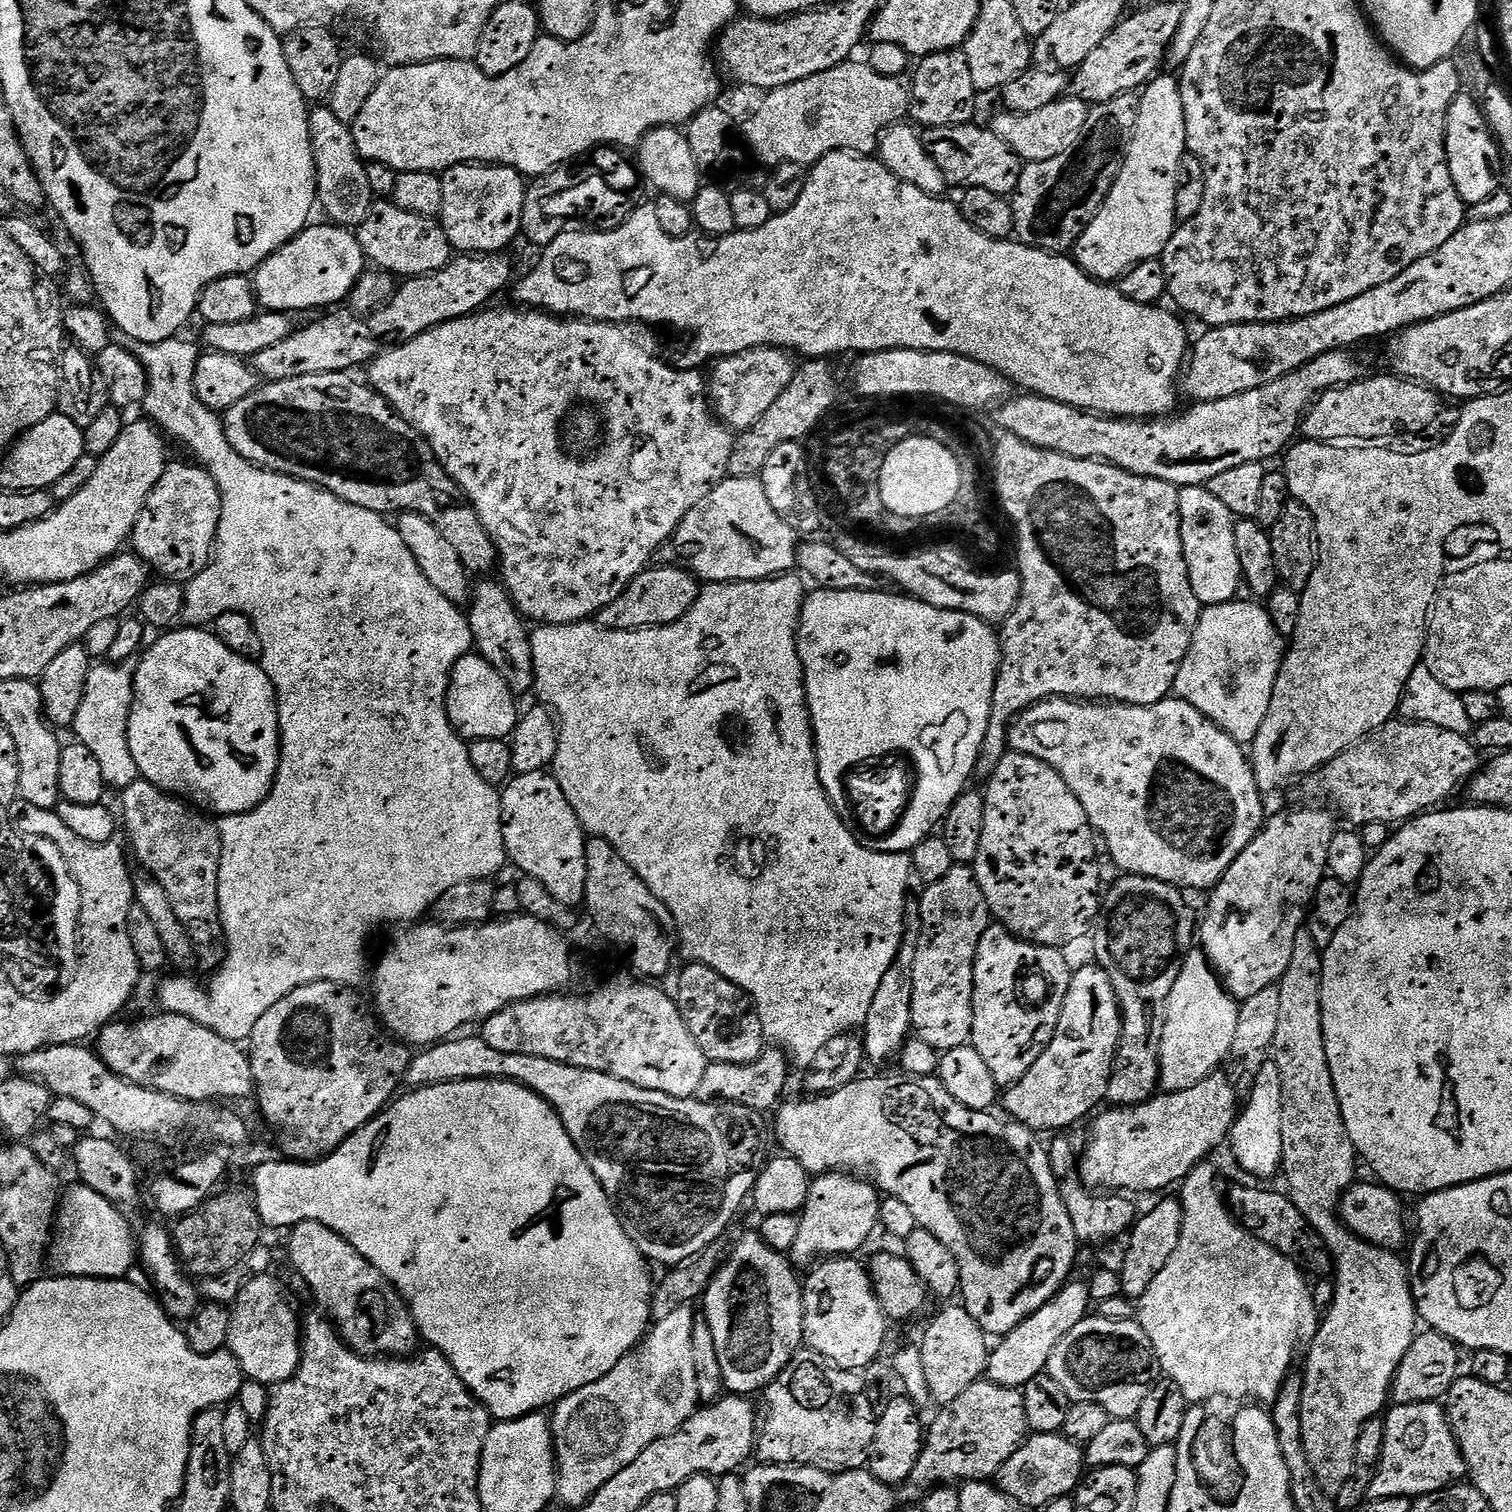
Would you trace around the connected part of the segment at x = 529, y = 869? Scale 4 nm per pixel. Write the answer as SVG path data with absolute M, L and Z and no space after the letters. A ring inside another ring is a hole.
M551 771L521 772L513 775L507 781L504 793L500 796L500 821L502 829L502 848L507 859L512 860L521 869L523 875L533 876L558 902L569 906L584 904L584 891L586 890L586 833L580 824L578 814L566 802L566 794L562 786L557 782Z

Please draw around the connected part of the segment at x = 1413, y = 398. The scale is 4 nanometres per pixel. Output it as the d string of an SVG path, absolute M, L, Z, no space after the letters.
M1369 375L1355 384L1332 388L1317 396L1302 417L1303 439L1318 440L1321 444L1380 442L1383 436L1395 432L1420 432L1430 427L1440 412L1441 397L1419 382L1387 375Z

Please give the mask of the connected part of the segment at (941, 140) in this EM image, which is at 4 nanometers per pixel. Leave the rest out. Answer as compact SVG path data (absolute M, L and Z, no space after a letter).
M973 122L962 126L950 126L949 128L933 128L930 132L930 151L938 162L938 170L946 178L949 186L957 189L981 188L982 190L994 190L994 194L1011 197L1018 186L1018 178L1022 161L998 134L994 134L991 127L979 128L979 123Z

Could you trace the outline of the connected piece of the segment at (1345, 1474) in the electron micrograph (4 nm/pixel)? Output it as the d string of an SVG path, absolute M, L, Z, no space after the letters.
M1301 930L1296 935L1294 954L1290 954L1290 966L1278 985L1282 1006L1278 1034L1274 1034L1274 1059L1282 1078L1282 1176L1288 1179L1286 1192L1310 1227L1323 1238L1324 1247L1328 1249L1334 1264L1336 1260L1336 1268L1340 1271L1336 1276L1336 1301L1323 1317L1316 1337L1307 1349L1308 1365L1302 1369L1302 1440L1306 1446L1306 1456L1310 1458L1310 1466L1314 1466L1314 1474L1320 1485L1336 1494L1354 1470L1354 1454L1358 1450L1362 1426L1389 1407L1392 1380L1396 1377L1402 1358L1406 1358L1406 1350L1410 1350L1418 1335L1418 1300L1416 1296L1412 1297L1412 1284L1404 1273L1403 1262L1396 1257L1399 1255L1381 1245L1367 1244L1361 1240L1347 1228L1337 1212L1340 1197L1357 1179L1358 1153L1346 1130L1346 1122L1342 1122L1338 1094L1326 1062L1320 1001L1323 965L1321 949L1316 949L1308 930Z

